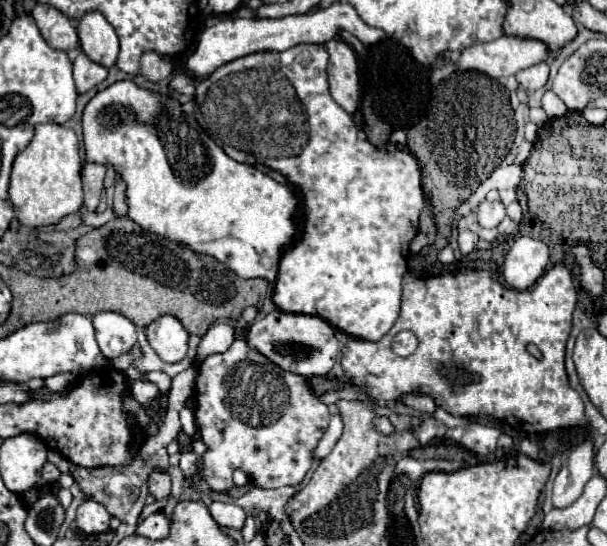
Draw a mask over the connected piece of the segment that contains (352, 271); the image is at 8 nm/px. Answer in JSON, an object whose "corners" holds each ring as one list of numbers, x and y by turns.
{"corners":[[303,45,303,47,291,47,281,53,253,53,241,59,235,59,223,67,219,67,215,73,211,73,207,79,197,83,197,93,195,93,195,119,199,125,211,135,211,139,235,161,247,163,247,165,265,165,277,173,281,173,287,179,287,185,295,187,301,195,301,207,303,213,299,217,301,223,301,233,289,245,279,261,279,275,275,283,275,293,273,301,275,305,285,311,285,313,303,313,303,315,317,315,325,319,329,325,337,327,339,331,357,337,357,339,367,339,367,341,377,341,381,339,389,327,395,323,399,315,399,305,401,305,401,291,403,291,403,275,407,271,407,255,409,255,409,245,413,237,417,235,417,221,419,213,425,205,425,197,421,191,421,167,417,159,407,151,401,149,391,149,391,153,379,151,373,147,369,141,357,141,357,129,349,113,345,113,331,97,329,85,327,85,327,51,323,45]]}

